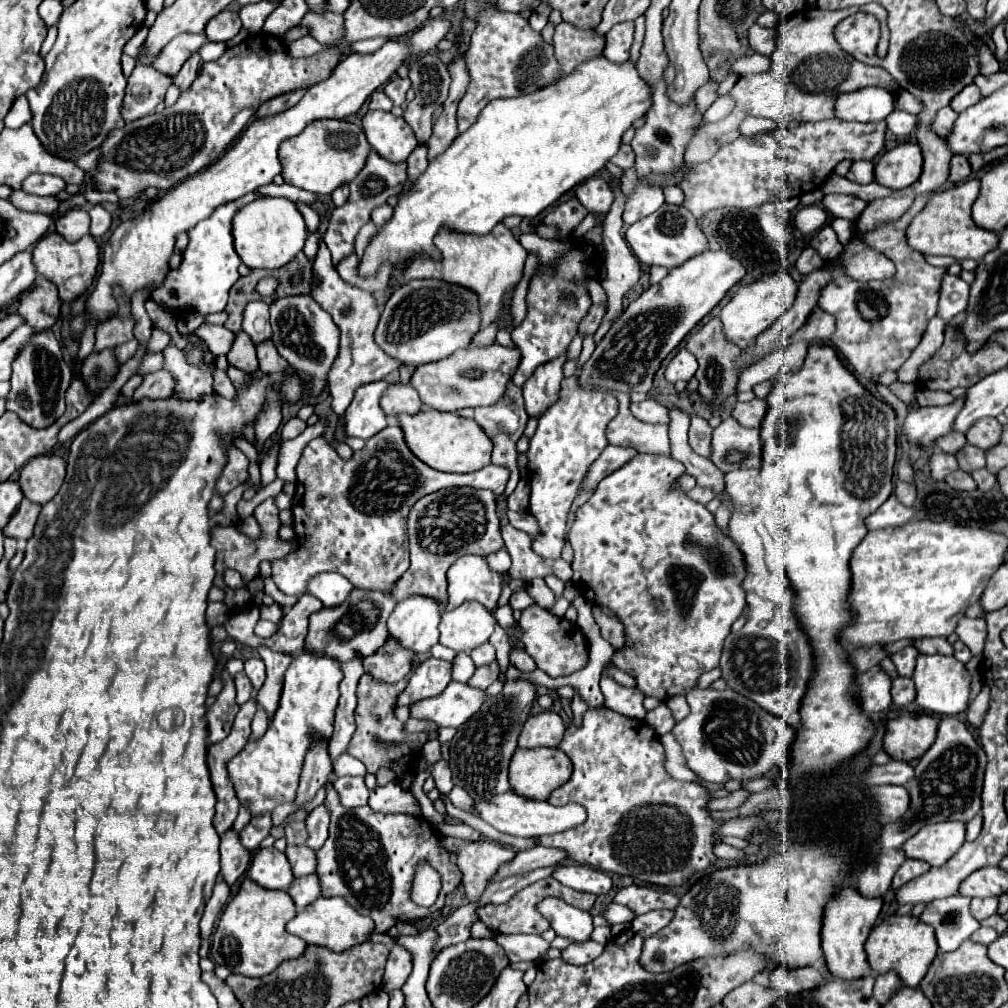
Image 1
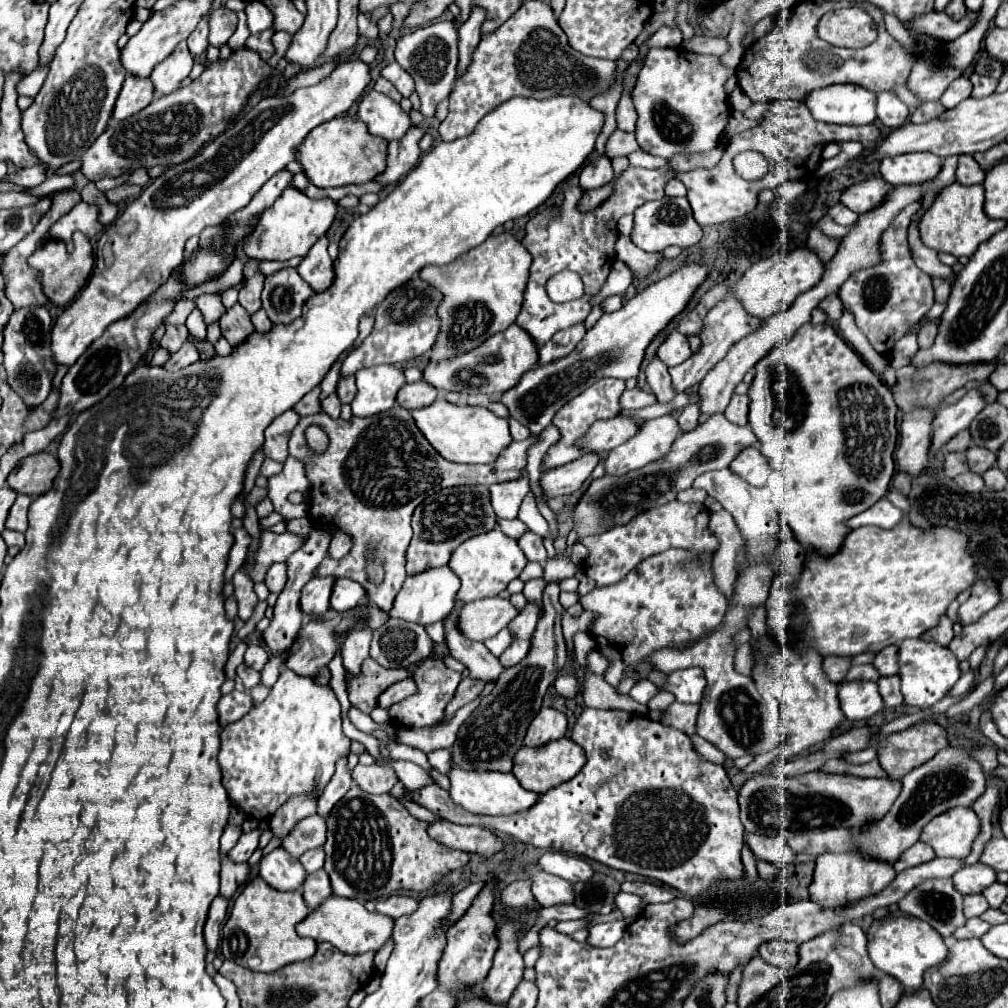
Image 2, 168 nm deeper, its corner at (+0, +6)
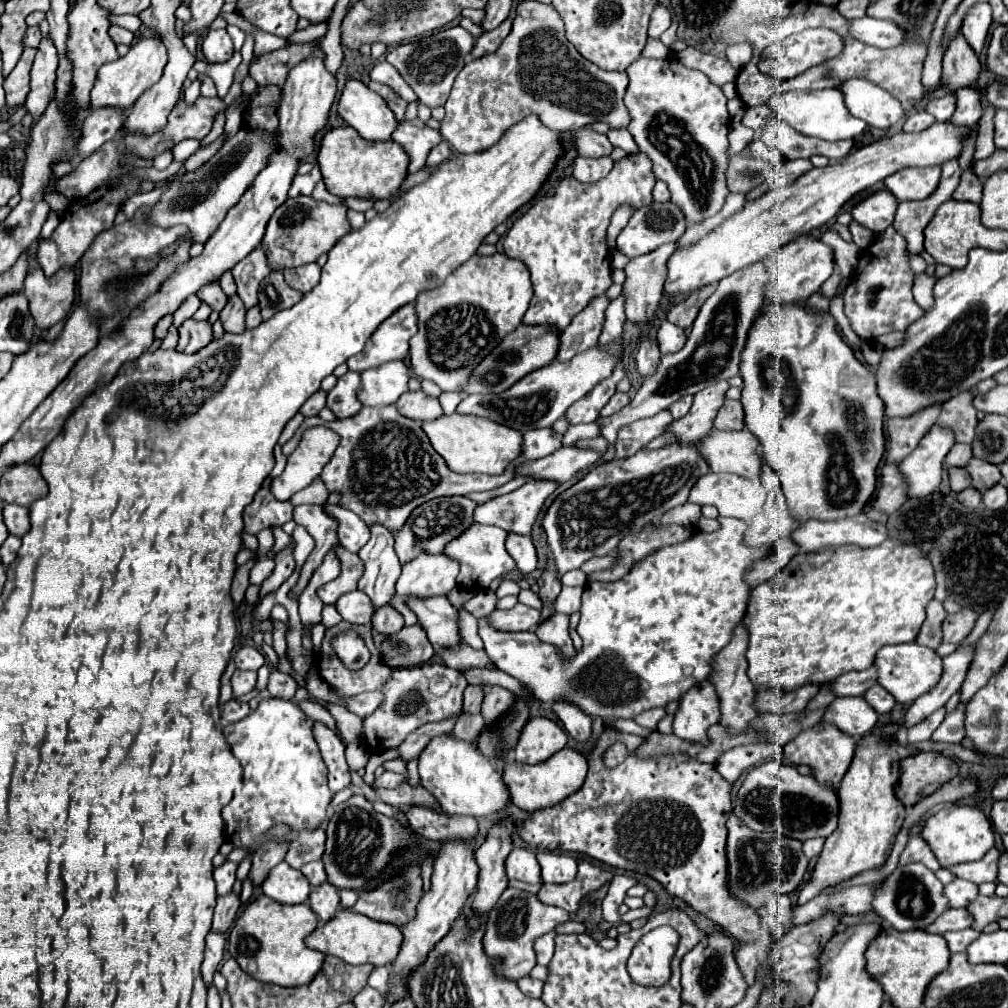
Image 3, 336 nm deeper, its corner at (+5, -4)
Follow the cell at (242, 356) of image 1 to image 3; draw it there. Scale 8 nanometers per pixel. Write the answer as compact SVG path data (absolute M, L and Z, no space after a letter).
M233 295L225 309L219 313L219 321L223 323L225 333L243 333L245 331L245 313L247 309L243 307L241 299Z

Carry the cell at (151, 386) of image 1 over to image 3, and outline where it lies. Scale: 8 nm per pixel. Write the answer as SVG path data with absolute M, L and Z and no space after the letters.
M187 319L181 327L179 327L179 343L177 343L177 351L179 353L197 353L201 351L205 345L209 345L211 341L211 325L209 321L193 321Z

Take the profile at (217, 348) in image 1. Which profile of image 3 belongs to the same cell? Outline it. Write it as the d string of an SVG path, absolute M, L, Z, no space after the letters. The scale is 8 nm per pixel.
M209 283L209 285L201 287L201 289L197 291L197 297L199 297L203 303L207 303L213 311L221 311L221 309L225 307L225 301L227 301L227 295L221 291L219 283Z

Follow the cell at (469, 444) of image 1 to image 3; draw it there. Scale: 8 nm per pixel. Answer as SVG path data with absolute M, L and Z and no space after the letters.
M443 415L433 421L423 421L423 431L429 437L433 449L445 459L449 469L457 473L485 473L485 475L501 475L503 469L519 457L523 435L505 425L493 423L483 417L469 415Z

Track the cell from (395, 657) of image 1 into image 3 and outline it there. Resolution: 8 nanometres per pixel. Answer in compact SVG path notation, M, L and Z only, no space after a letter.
M421 625L403 627L399 633L393 633L381 643L381 661L391 669L415 667L433 659L433 647Z

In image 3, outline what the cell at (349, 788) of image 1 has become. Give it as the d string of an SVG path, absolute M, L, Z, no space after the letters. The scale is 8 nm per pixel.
M385 771L381 777L375 779L375 783L373 783L371 787L373 787L373 791L377 793L377 789L395 789L395 787L399 787L403 781L405 781L403 775L397 775L397 773Z

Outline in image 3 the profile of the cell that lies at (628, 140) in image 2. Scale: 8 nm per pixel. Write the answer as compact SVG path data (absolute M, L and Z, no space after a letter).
M583 127L575 137L575 147L581 157L605 157L613 151L607 135L599 135L587 127Z

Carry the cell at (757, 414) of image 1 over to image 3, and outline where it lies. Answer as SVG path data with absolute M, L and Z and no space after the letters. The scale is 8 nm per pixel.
M727 399L723 403L723 407L719 409L717 417L715 417L715 427L717 429L725 429L725 431L737 431L737 429L745 427L741 401L729 401Z

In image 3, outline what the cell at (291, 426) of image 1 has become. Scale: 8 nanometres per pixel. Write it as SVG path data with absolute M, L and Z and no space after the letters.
M317 391L315 395L311 395L303 407L301 407L301 415L303 417L313 417L313 415L319 415L319 411L325 407L325 391Z

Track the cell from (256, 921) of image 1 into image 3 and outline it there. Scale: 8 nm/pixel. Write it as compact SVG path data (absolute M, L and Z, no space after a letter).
M259 895L245 911L235 919L235 925L229 933L227 953L249 973L253 979L263 983L275 983L281 987L293 987L309 983L325 959L323 953L309 949L303 939L317 927L317 917L307 903L283 905L267 895Z

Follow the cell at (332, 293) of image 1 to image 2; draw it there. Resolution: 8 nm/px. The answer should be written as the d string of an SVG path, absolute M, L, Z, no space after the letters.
M322 237L318 239L318 243L310 249L310 253L302 259L302 263L296 267L300 277L314 289L314 291L324 291L334 277L334 269L332 269L332 259L326 251L328 247L328 239Z

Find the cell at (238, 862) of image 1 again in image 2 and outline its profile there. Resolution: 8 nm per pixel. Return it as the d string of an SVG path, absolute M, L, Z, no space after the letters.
M222 857L222 873L220 873L220 895L226 899L232 899L240 885L248 879L248 865L246 863L230 863Z

